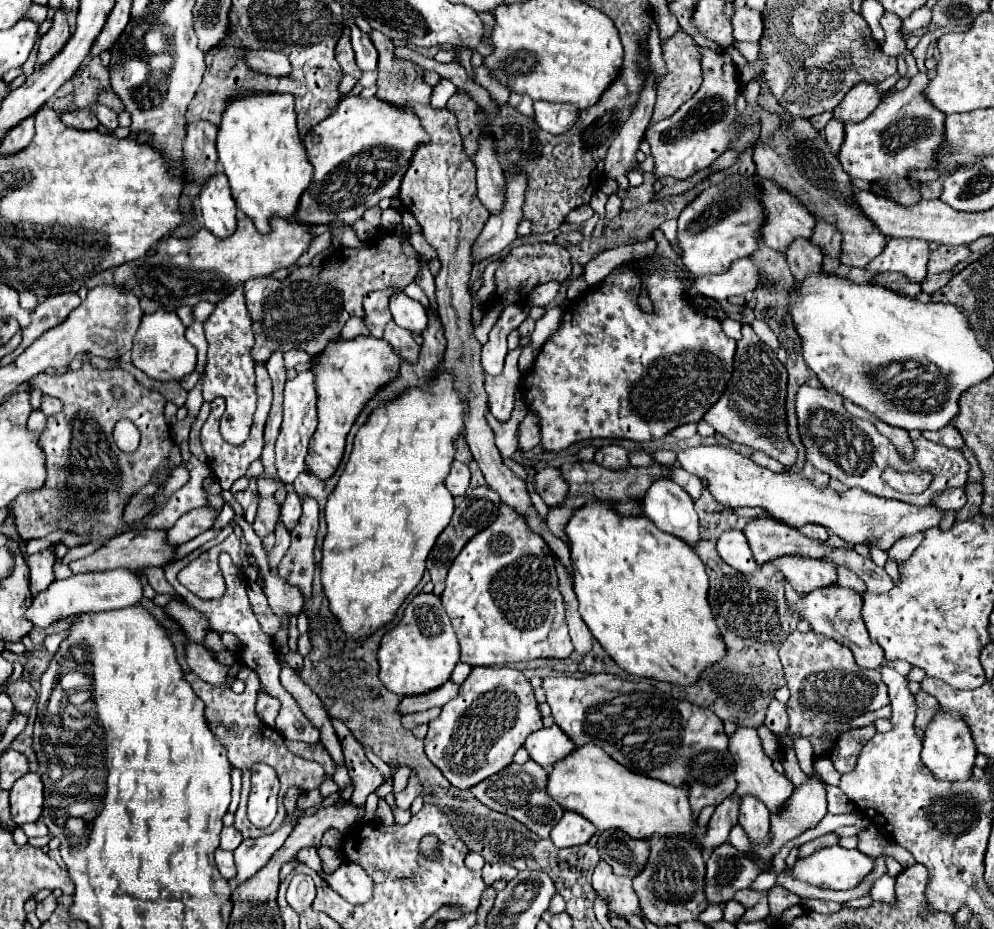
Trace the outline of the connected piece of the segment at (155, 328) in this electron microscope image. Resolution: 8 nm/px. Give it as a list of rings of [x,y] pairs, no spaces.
[[[160,309],[152,315],[144,315],[142,325],[134,337],[132,363],[156,381],[172,381],[172,379],[180,381],[182,377],[192,373],[196,365],[196,347],[186,341],[184,331],[186,327],[182,325],[182,321],[174,311]]]

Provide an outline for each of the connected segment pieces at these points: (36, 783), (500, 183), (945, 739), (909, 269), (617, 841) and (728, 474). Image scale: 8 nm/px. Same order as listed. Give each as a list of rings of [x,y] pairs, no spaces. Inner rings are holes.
[[[38,773],[20,777],[10,789],[10,815],[18,827],[24,823],[36,823],[42,815],[42,781]]]
[[[478,139],[478,149],[472,161],[478,169],[478,199],[490,213],[500,211],[500,205],[504,203],[504,177],[496,151],[492,151],[492,143],[488,143],[488,139]]]
[[[940,711],[926,727],[922,761],[932,771],[932,775],[936,775],[936,779],[940,779],[940,781],[968,781],[972,777],[976,755],[978,755],[978,751],[972,743],[972,735],[968,731],[968,725],[956,713],[942,713]]]
[[[890,239],[880,257],[876,257],[866,269],[870,271],[898,271],[910,281],[922,283],[926,277],[926,263],[930,257],[930,241],[926,239]]]
[[[602,831],[598,837],[600,857],[616,875],[638,875],[648,859],[648,839],[632,839],[622,831]]]
[[[698,445],[678,453],[678,463],[688,473],[706,481],[708,493],[726,507],[762,507],[770,517],[780,519],[792,527],[802,527],[804,523],[818,523],[830,527],[838,537],[848,543],[868,543],[878,545],[888,551],[892,543],[910,533],[926,531],[938,527],[944,511],[934,505],[916,507],[902,501],[882,499],[860,489],[848,489],[838,495],[834,489],[818,489],[800,473],[774,473],[766,467],[756,465],[750,457],[728,445]]]

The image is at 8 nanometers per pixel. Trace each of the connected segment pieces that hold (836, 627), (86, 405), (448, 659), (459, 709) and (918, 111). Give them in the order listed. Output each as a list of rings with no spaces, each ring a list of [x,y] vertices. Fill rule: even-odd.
[[[784,579],[784,585],[786,585],[788,605],[792,607],[792,611],[802,621],[810,623],[812,631],[822,633],[826,637],[832,637],[840,645],[846,645],[854,653],[856,663],[860,667],[864,667],[864,669],[878,669],[884,663],[884,651],[882,651],[882,647],[870,639],[868,629],[866,629],[866,625],[862,621],[862,605],[864,605],[862,595],[856,595],[854,591],[848,591],[848,589],[840,587],[838,583],[834,583],[832,587],[822,587],[822,589],[804,593],[804,595],[796,593],[794,587],[786,579]]]
[[[86,361],[84,367],[80,371],[66,371],[66,373],[40,373],[34,379],[30,379],[28,389],[40,389],[43,394],[58,397],[64,403],[64,411],[66,411],[66,433],[52,433],[52,435],[42,435],[40,437],[40,447],[46,455],[46,483],[36,489],[36,491],[24,491],[18,495],[18,499],[14,501],[14,517],[16,517],[16,529],[18,535],[28,541],[34,537],[46,537],[48,533],[56,531],[56,529],[72,529],[78,535],[86,535],[92,533],[92,537],[84,537],[84,543],[94,541],[94,539],[108,539],[112,535],[118,535],[126,529],[126,525],[122,523],[122,511],[126,507],[126,501],[132,493],[136,493],[140,487],[144,487],[154,471],[160,465],[168,465],[168,467],[176,467],[182,463],[182,455],[178,445],[172,441],[170,437],[170,427],[166,423],[164,417],[164,405],[166,399],[156,393],[156,391],[148,391],[142,385],[138,385],[138,381],[122,371],[122,369],[108,369],[108,371],[98,371],[94,367],[90,367],[90,363]],[[118,385],[124,389],[124,397],[122,399],[114,399],[110,389]],[[120,419],[130,419],[142,433],[140,439],[140,447],[134,453],[122,453],[114,439],[112,439],[112,431],[116,421]]]
[[[418,593],[404,609],[402,621],[384,633],[378,649],[380,681],[398,695],[426,693],[446,683],[460,661],[460,647],[454,627],[444,611],[440,597],[434,593]]]
[[[474,667],[468,679],[462,683],[460,695],[446,703],[442,707],[442,713],[430,723],[428,735],[424,737],[424,747],[428,759],[456,789],[470,789],[472,785],[510,765],[516,749],[522,747],[524,739],[540,727],[542,715],[538,709],[538,701],[534,699],[534,691],[522,671],[512,667]]]
[[[918,73],[904,91],[884,99],[864,121],[846,123],[846,139],[838,159],[848,175],[864,181],[878,181],[906,177],[912,169],[928,169],[934,153],[942,145],[944,113],[924,99],[922,91],[926,83],[928,75]]]

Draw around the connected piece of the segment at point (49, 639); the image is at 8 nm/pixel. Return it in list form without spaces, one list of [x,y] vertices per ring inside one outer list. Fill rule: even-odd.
[[[59,632],[59,633],[53,633],[51,635],[48,635],[44,640],[44,646],[46,649],[51,653],[55,654],[59,647],[61,642],[66,638],[66,632]]]

